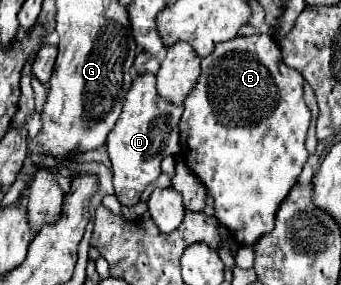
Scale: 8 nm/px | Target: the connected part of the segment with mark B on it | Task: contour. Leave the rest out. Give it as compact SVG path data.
M251 35L251 37L235 37L227 43L221 43L215 47L215 51L211 55L207 55L201 61L201 77L195 85L195 89L187 95L187 99L183 101L185 105L185 113L181 117L179 129L181 129L181 153L183 159L187 163L189 169L193 169L193 173L199 177L199 181L205 185L205 189L209 191L209 195L215 201L215 217L219 223L223 223L231 233L231 237L235 239L235 243L239 245L255 245L265 233L273 231L275 227L275 213L281 205L281 201L289 195L291 187L297 183L297 177L305 165L305 161L309 159L309 153L305 149L305 137L309 131L309 123L311 123L311 111L303 99L303 75L291 67L287 67L281 59L281 51L277 41L271 35Z

